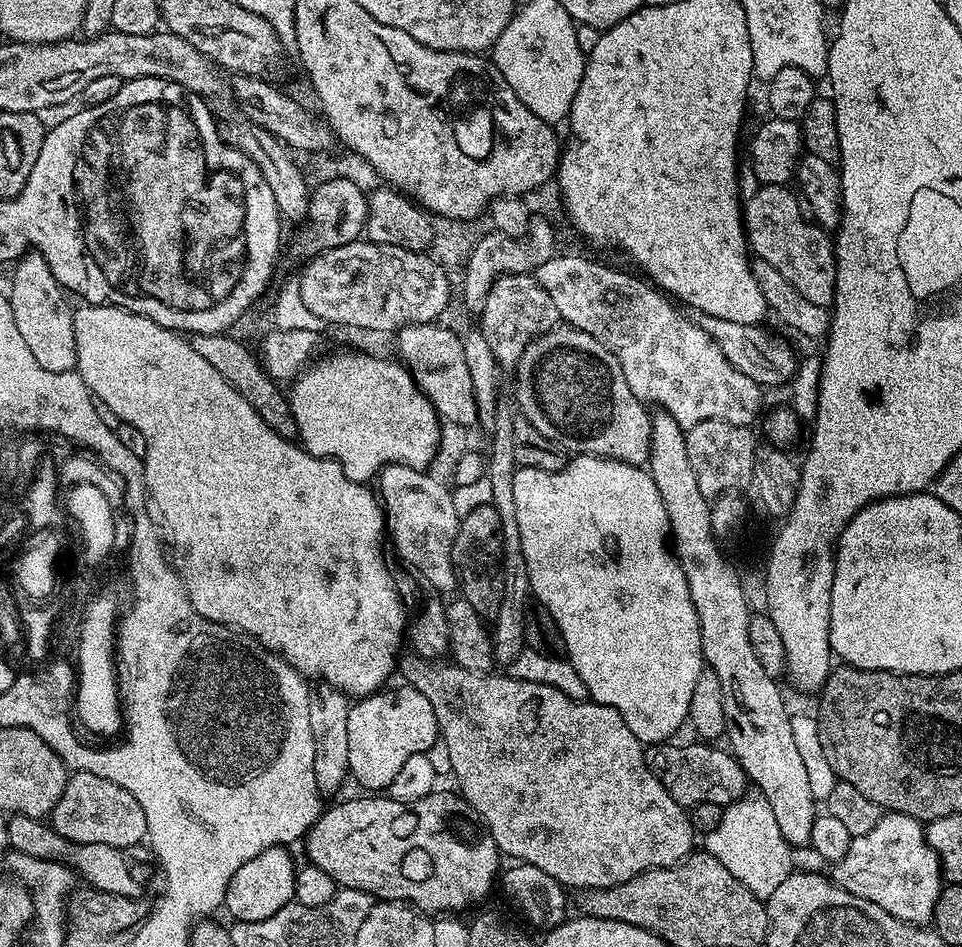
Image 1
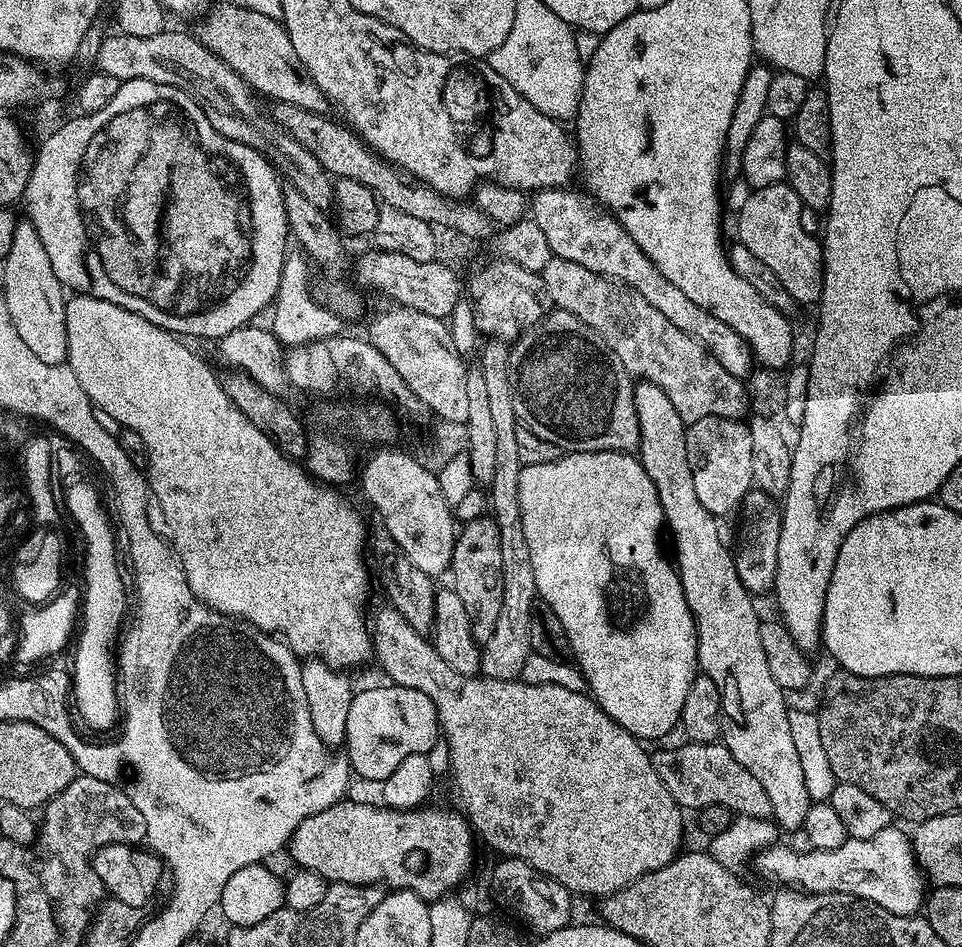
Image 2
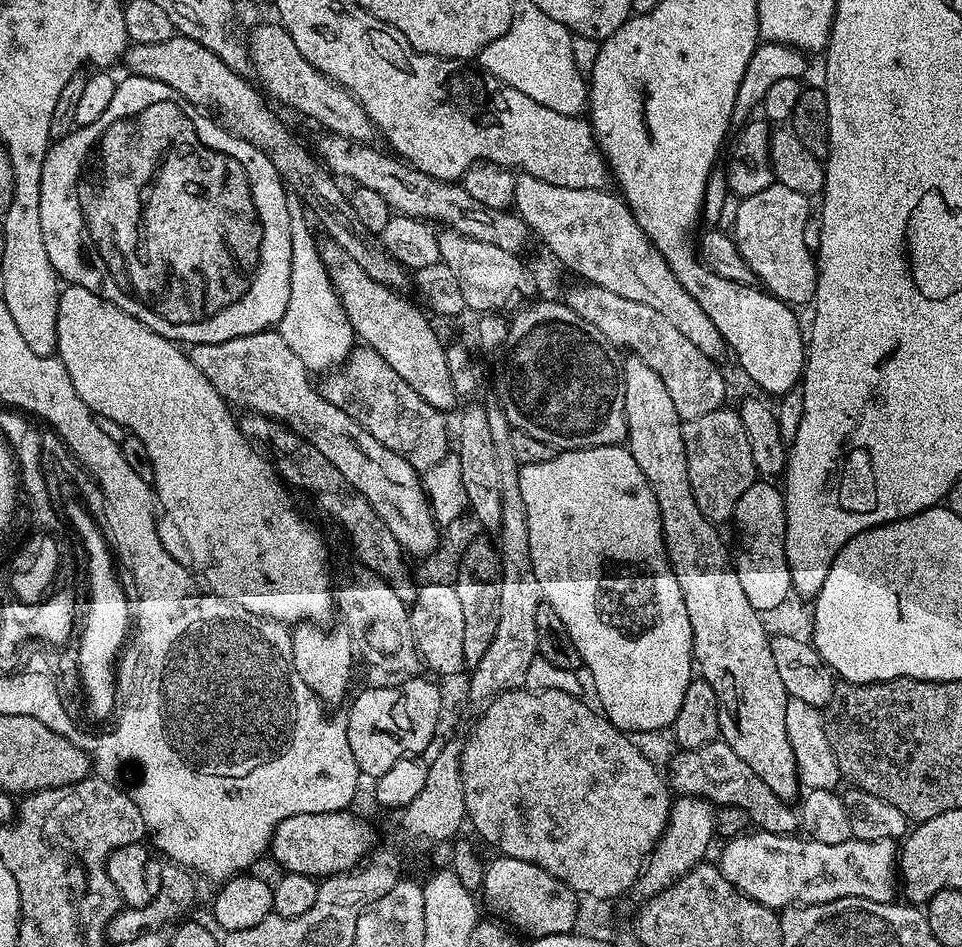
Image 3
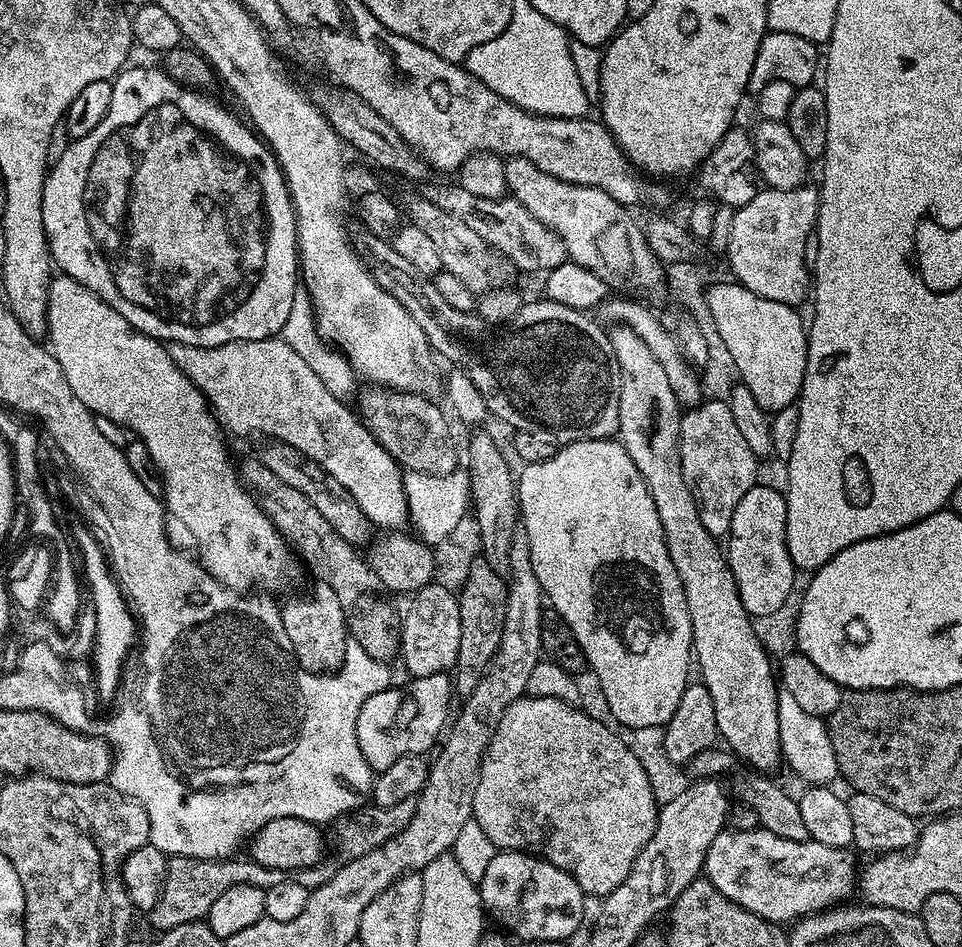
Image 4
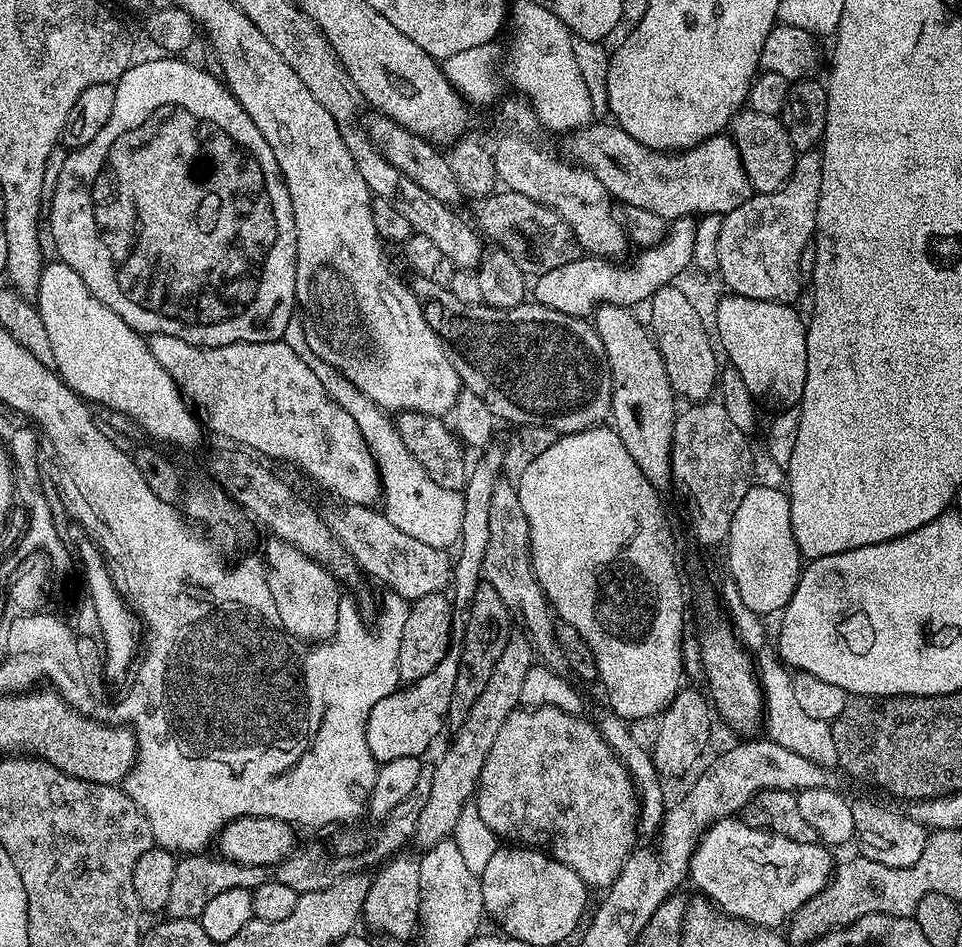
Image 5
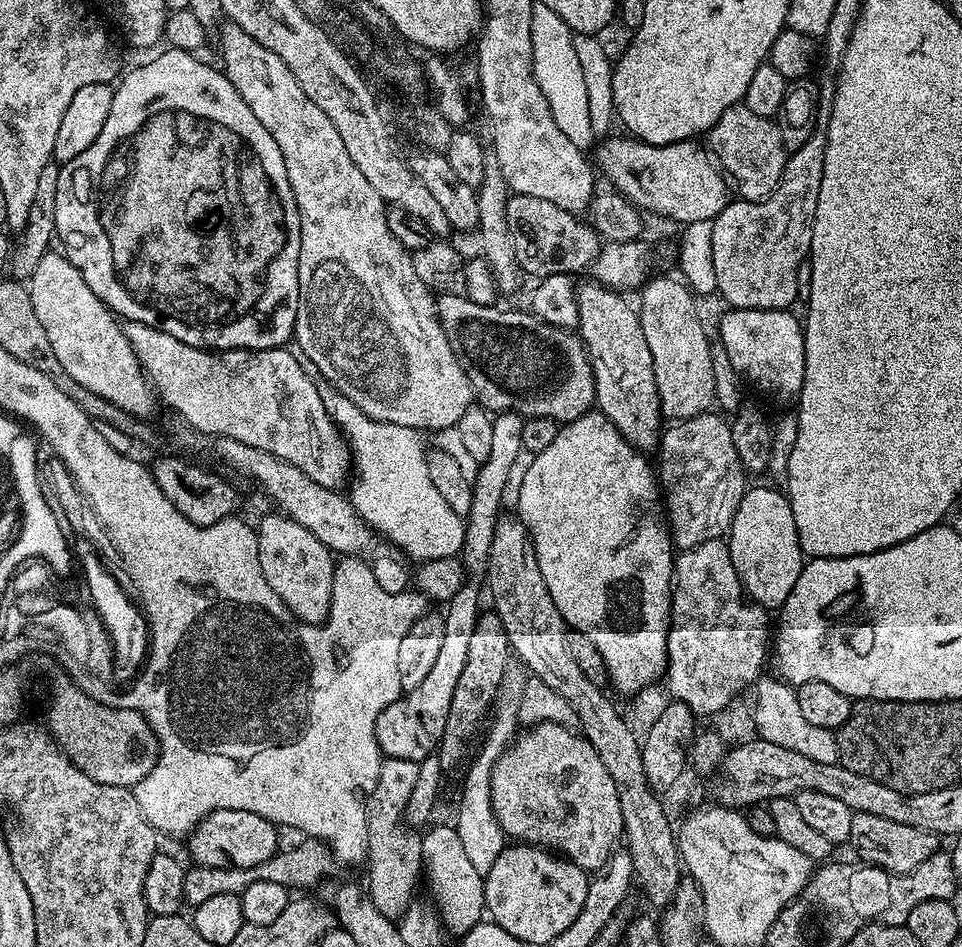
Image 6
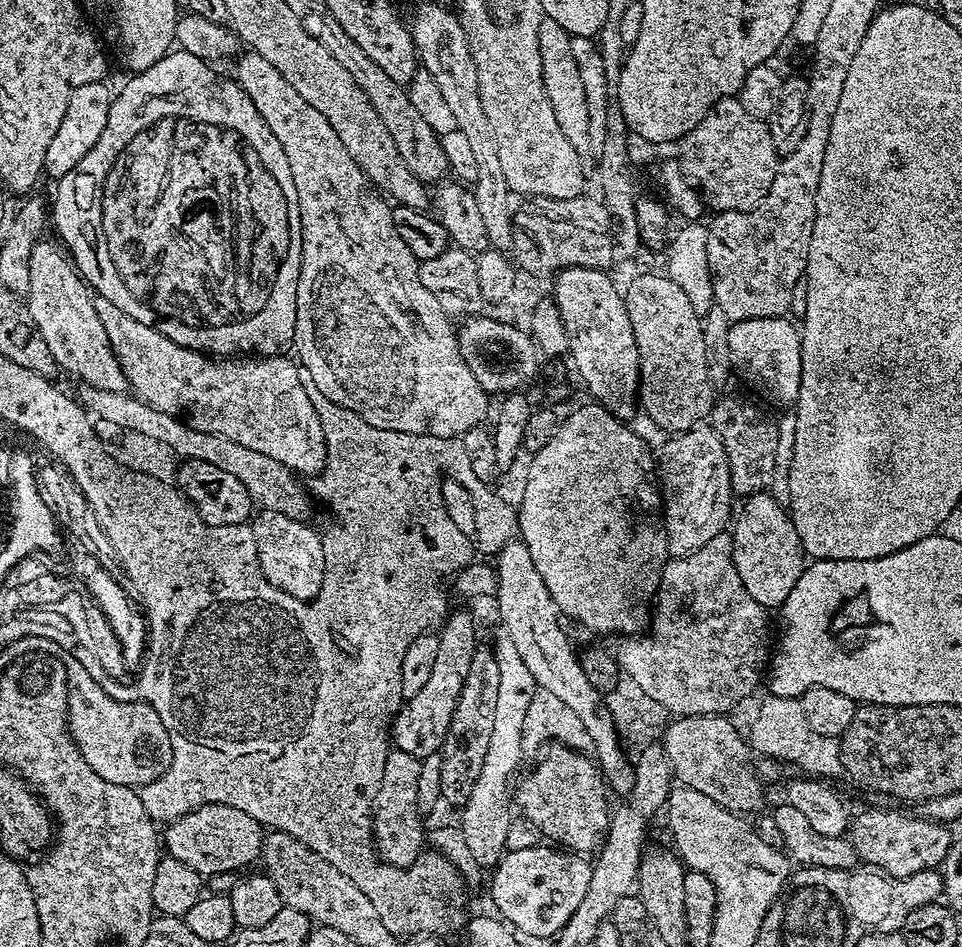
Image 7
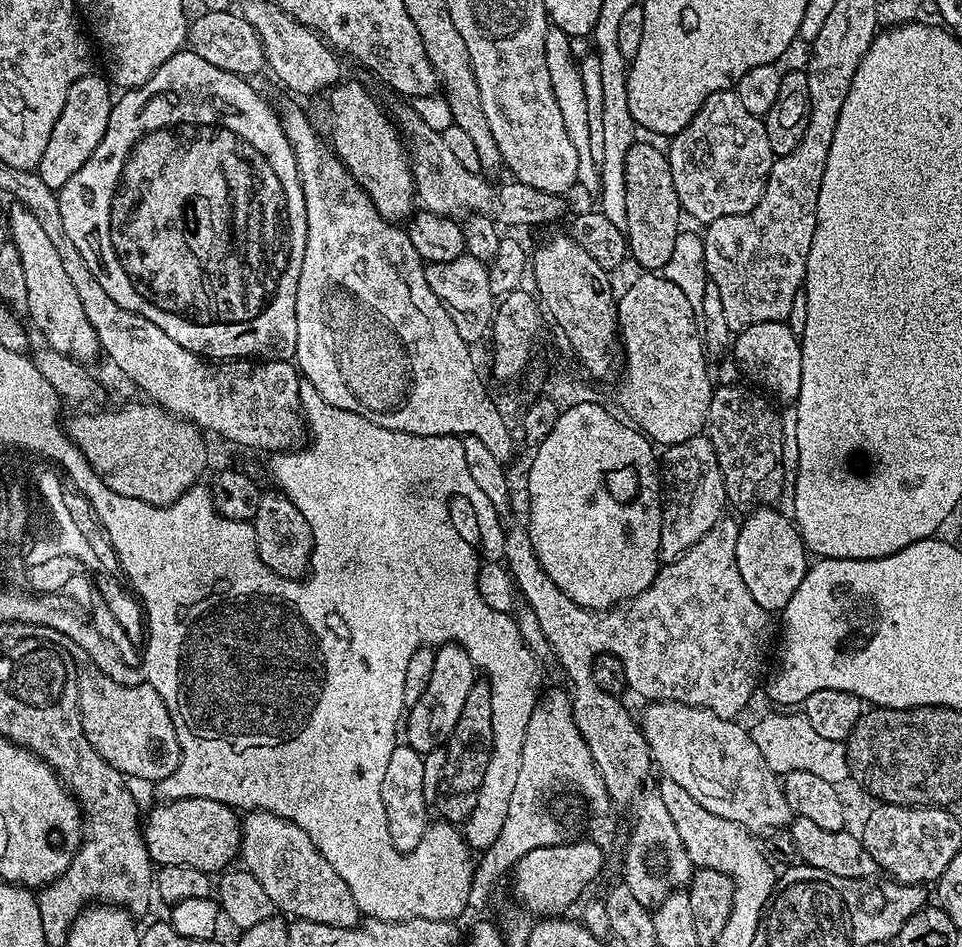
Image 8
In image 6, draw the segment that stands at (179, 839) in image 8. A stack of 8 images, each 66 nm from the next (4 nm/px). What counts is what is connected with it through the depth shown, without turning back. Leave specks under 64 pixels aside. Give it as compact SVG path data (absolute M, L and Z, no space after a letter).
M216 810L192 829L186 843L193 865L249 868L276 855L281 847L280 836L276 832L279 832L277 825L262 818L262 814L250 814L250 810Z

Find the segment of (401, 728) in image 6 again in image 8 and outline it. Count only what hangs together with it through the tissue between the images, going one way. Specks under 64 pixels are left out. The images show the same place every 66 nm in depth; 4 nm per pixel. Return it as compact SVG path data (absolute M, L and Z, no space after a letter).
M459 644L439 645L435 653L434 674L430 674L430 683L426 685L422 698L418 698L418 702L414 702L407 709L406 723L402 728L403 739L411 748L422 754L447 745L454 725L462 714L466 694L470 694L470 686L474 686L478 679L476 665L473 664L468 651Z

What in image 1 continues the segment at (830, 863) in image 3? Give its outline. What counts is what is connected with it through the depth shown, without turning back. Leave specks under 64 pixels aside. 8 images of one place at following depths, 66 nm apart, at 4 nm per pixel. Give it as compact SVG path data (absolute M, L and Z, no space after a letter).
M884 812L870 834L853 836L850 850L835 861L831 879L838 886L882 906L886 914L894 914L907 924L928 926L932 923L934 906L942 887L940 859L928 845L926 828L923 823L901 812Z

